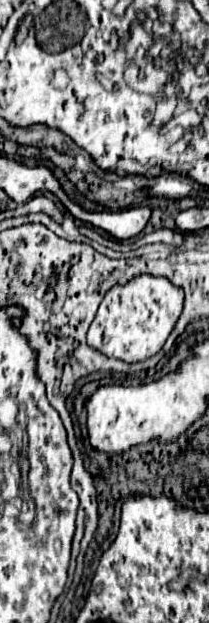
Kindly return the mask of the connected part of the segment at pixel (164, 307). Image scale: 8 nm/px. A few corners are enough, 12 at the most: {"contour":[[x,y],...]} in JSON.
{"contour":[[164,276],[106,292],[90,348],[128,364],[158,354],[184,308]]}

